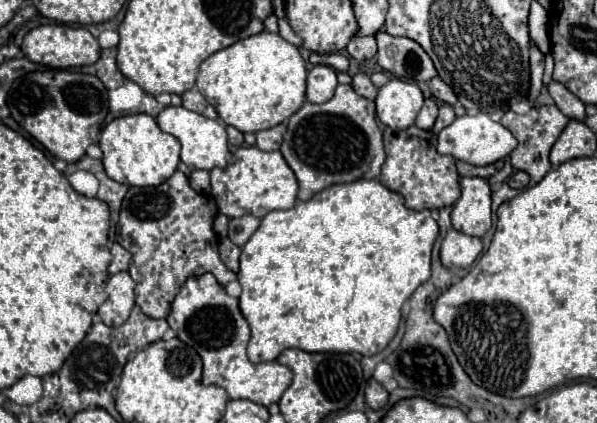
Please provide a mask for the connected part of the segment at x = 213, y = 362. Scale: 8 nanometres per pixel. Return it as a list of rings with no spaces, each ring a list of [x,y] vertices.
[[[211,274],[189,278],[181,292],[175,296],[171,312],[167,316],[169,326],[177,332],[177,338],[191,344],[203,360],[203,384],[221,386],[231,398],[251,400],[261,406],[275,404],[287,386],[293,372],[279,362],[249,362],[245,348],[249,342],[249,324],[239,312],[237,298],[231,298]]]

